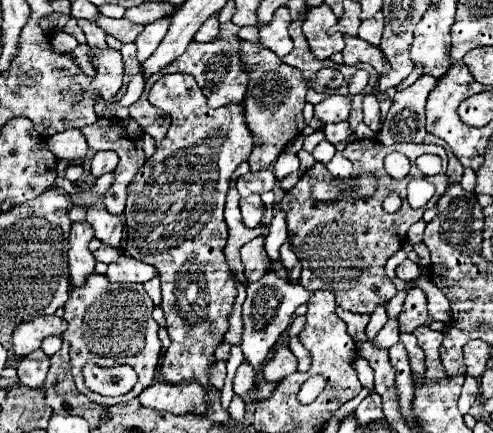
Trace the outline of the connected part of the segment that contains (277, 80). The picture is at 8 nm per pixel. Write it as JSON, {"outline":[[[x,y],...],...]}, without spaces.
{"outline":[[[244,40],[240,44],[242,44],[244,68],[250,72],[244,106],[248,112],[250,130],[254,132],[254,150],[248,158],[248,164],[250,170],[258,172],[262,168],[268,168],[280,156],[288,140],[296,138],[304,130],[306,124],[302,118],[302,108],[308,84],[302,80],[298,68],[286,66],[270,48]]]}

